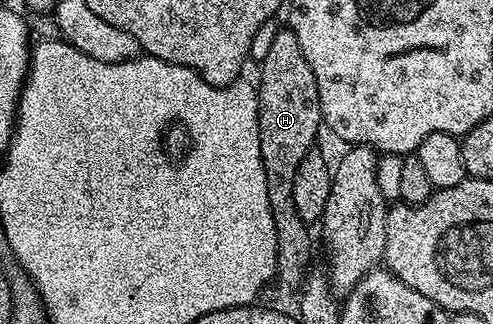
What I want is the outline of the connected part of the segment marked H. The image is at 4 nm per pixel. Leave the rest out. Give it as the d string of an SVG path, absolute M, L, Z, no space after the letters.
M283 27L280 33L271 37L271 46L263 57L263 66L259 69L257 80L259 95L259 142L261 143L261 163L265 167L265 187L269 191L269 211L273 211L273 227L277 239L277 270L278 280L287 285L302 286L307 264L311 261L311 233L308 222L297 215L297 207L293 207L293 175L307 154L312 152L315 136L321 130L323 112L319 106L317 95L317 79L313 79L313 67L301 55L301 47L297 47L297 35L293 35L290 27Z

